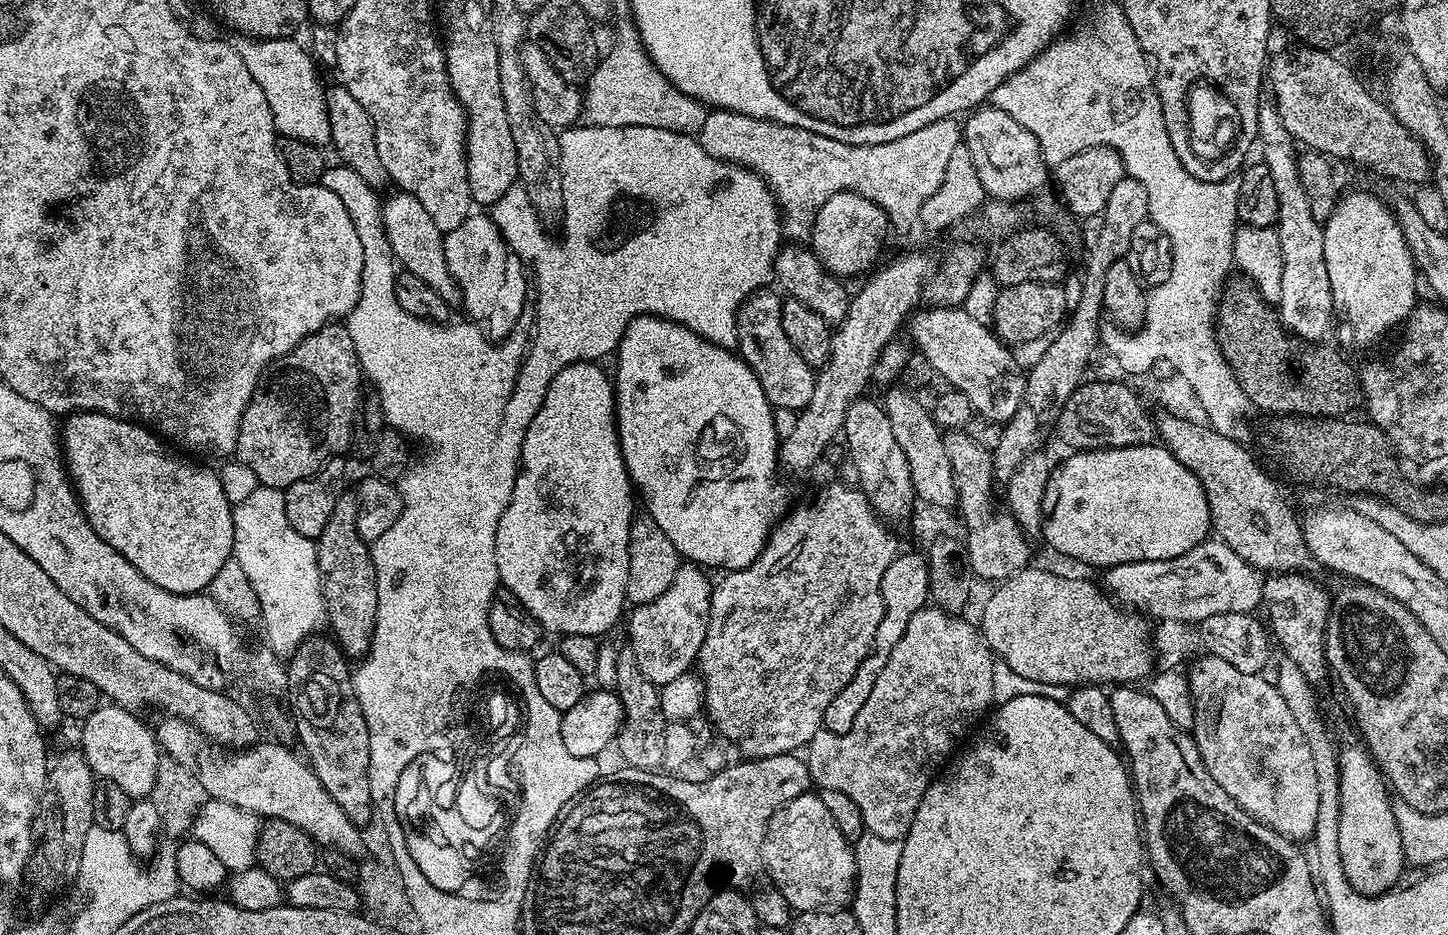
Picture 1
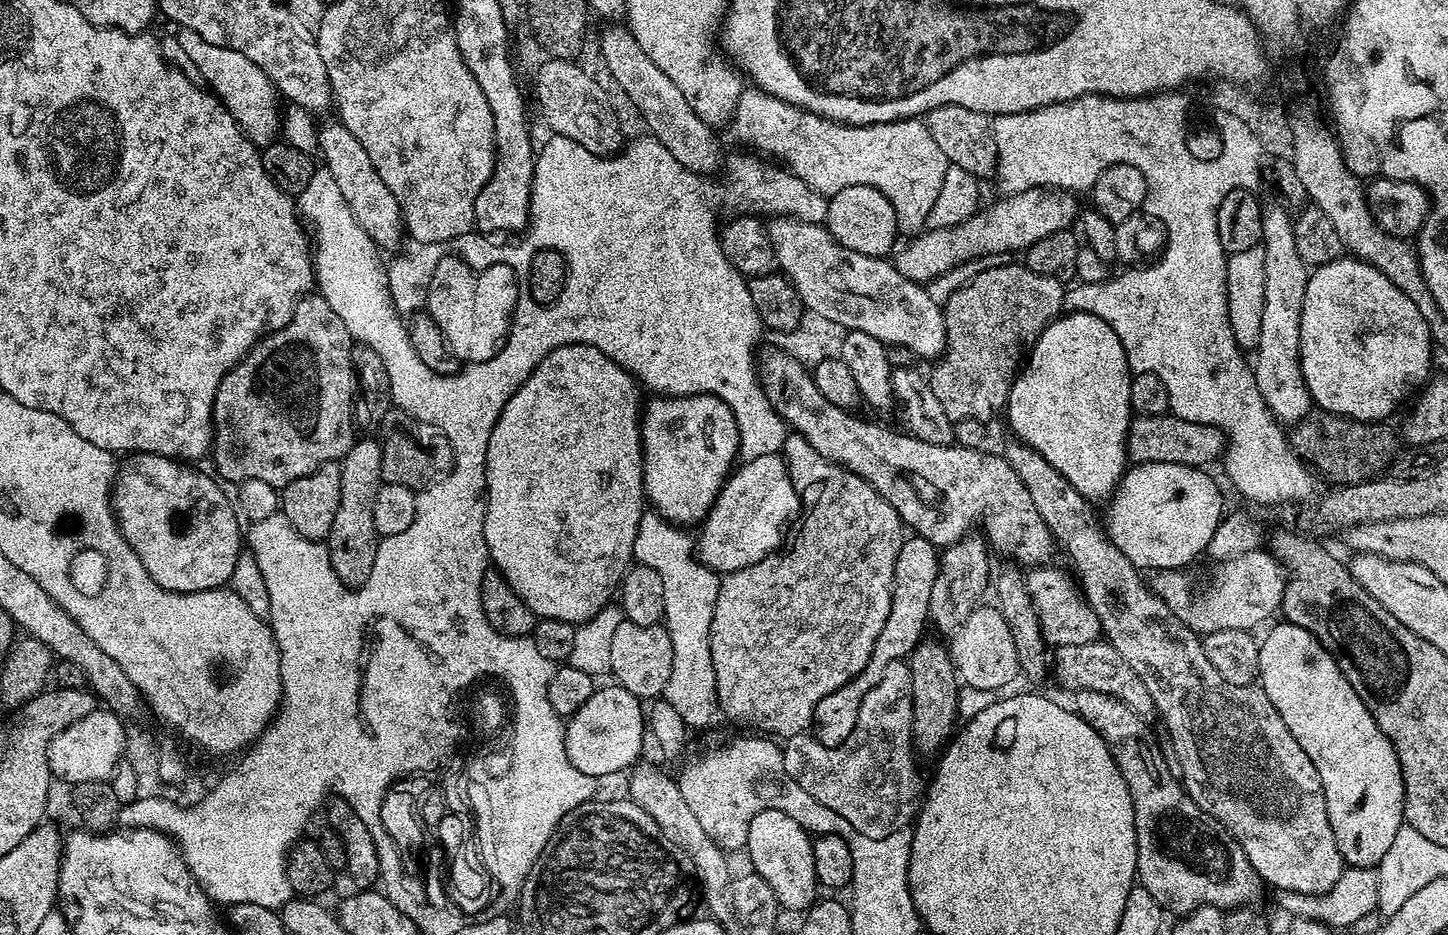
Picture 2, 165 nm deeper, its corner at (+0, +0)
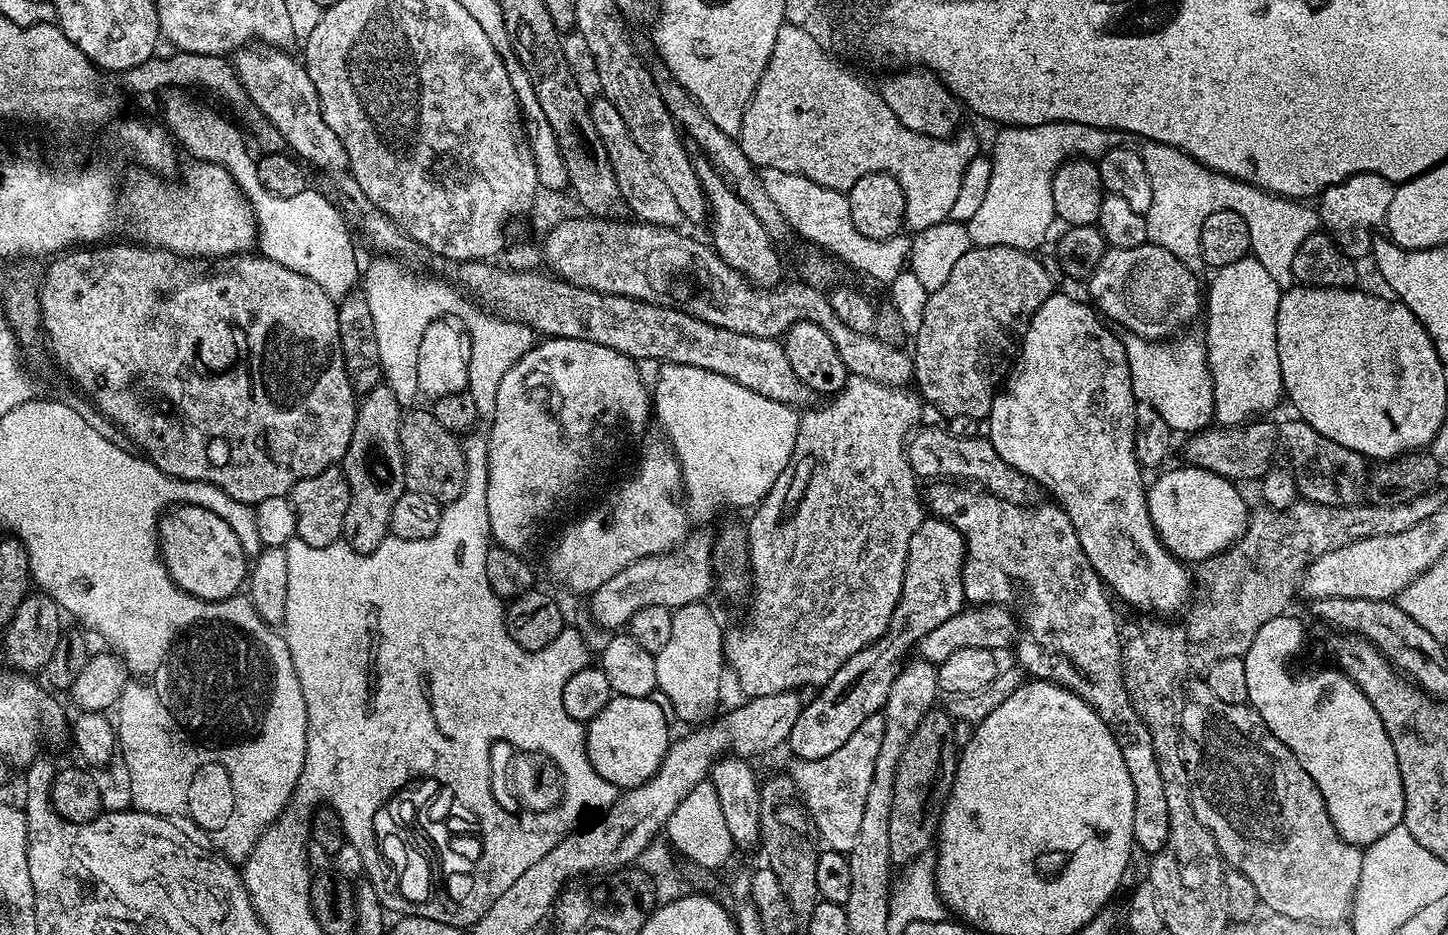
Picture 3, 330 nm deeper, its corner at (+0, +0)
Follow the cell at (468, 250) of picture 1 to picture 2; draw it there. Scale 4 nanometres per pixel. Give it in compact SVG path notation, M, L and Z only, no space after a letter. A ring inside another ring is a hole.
M456 254L443 256L433 270L433 277L430 278L426 311L434 318L438 330L446 338L449 353L457 361L481 364L483 360L489 360L496 354L492 350L492 344L468 344L468 340L472 340L473 287L469 276L471 268Z

